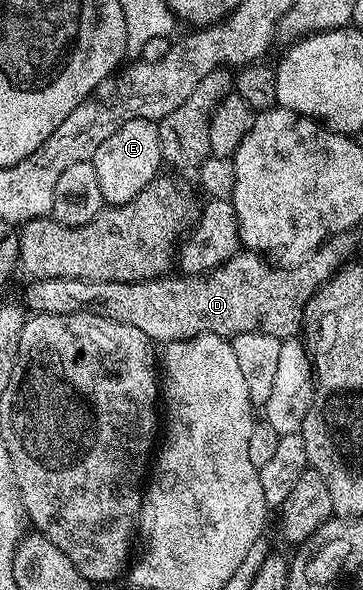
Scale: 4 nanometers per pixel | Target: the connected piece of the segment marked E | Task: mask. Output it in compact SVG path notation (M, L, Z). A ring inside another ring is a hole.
M129 119L119 129L115 129L99 145L95 156L95 166L99 179L99 189L105 203L116 205L131 201L151 180L158 178L160 167L163 167L159 149L157 123L152 119Z

